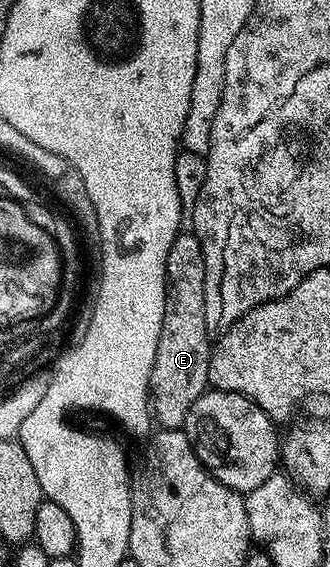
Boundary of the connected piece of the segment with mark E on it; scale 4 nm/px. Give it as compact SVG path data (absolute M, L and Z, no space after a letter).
M180 233L173 245L169 245L165 317L151 370L149 406L160 428L182 428L189 409L193 409L193 401L208 390L212 346L213 339L205 325L205 257L201 253L201 241L194 233Z

